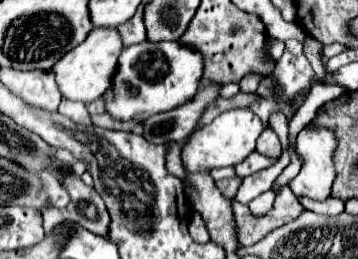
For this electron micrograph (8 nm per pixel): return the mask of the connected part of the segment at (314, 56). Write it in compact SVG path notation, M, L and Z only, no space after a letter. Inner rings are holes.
M307 35L303 46L303 52L310 61L315 72L315 78L318 82L322 82L322 79L324 79L327 73L320 59L320 53L323 47L324 46L322 43L320 43L310 35Z

